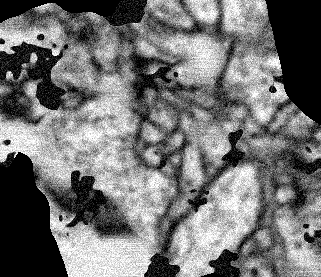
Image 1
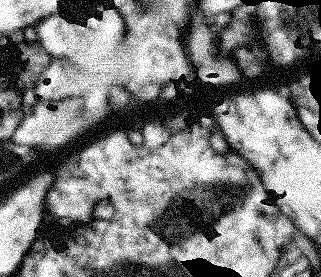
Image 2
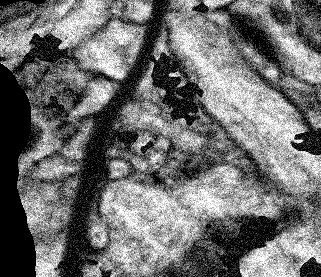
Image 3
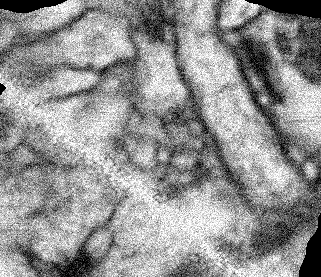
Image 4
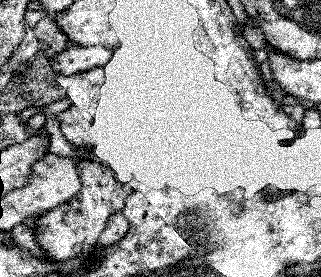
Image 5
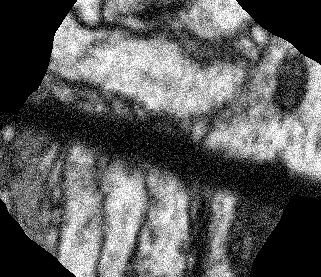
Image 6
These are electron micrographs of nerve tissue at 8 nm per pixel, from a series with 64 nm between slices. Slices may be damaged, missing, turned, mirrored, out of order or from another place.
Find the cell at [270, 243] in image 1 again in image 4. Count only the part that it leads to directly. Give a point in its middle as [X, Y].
[296, 156]

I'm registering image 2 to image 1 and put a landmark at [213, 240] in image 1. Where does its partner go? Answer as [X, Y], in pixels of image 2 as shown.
[257, 113]

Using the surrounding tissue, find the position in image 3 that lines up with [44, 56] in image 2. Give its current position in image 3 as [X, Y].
[80, 76]

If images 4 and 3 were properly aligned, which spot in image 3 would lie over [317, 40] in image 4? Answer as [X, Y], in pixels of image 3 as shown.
[314, 8]

